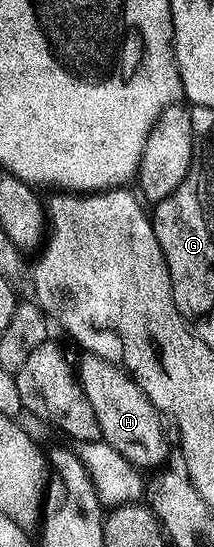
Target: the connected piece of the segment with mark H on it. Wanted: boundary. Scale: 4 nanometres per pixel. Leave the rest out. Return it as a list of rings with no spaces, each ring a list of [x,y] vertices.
[[[87,353],[82,356],[79,367],[77,363],[77,378],[79,384],[83,386],[85,397],[89,397],[89,405],[93,405],[93,413],[97,413],[97,425],[101,425],[103,434],[102,442],[109,444],[121,457],[125,457],[134,467],[140,469],[158,468],[167,459],[169,448],[165,437],[161,433],[161,421],[159,420],[160,412],[149,401],[147,394],[136,385],[135,380],[123,370],[117,363],[110,363],[101,357]]]

